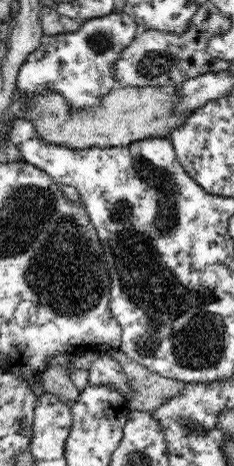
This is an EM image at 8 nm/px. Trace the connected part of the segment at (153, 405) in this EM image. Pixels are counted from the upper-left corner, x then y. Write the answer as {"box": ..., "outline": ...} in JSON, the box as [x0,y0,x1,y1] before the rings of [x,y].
{"box":[107,349,184,412],"outline":[[[120,349],[110,350],[107,354],[111,354],[121,364],[128,384],[134,391],[128,401],[132,410],[153,412],[164,402],[164,399],[179,395],[184,386],[179,380],[163,379],[144,365],[135,363]]]}

